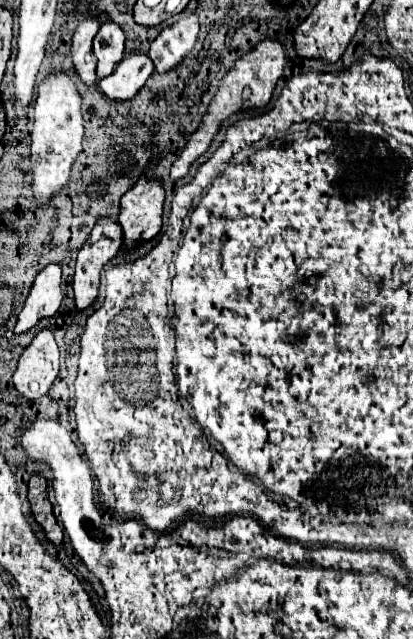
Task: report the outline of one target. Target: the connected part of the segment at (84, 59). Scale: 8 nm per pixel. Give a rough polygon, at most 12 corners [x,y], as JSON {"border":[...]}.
{"border":[[86,18],[74,32],[72,64],[80,80],[96,84],[92,40],[100,24]]}

